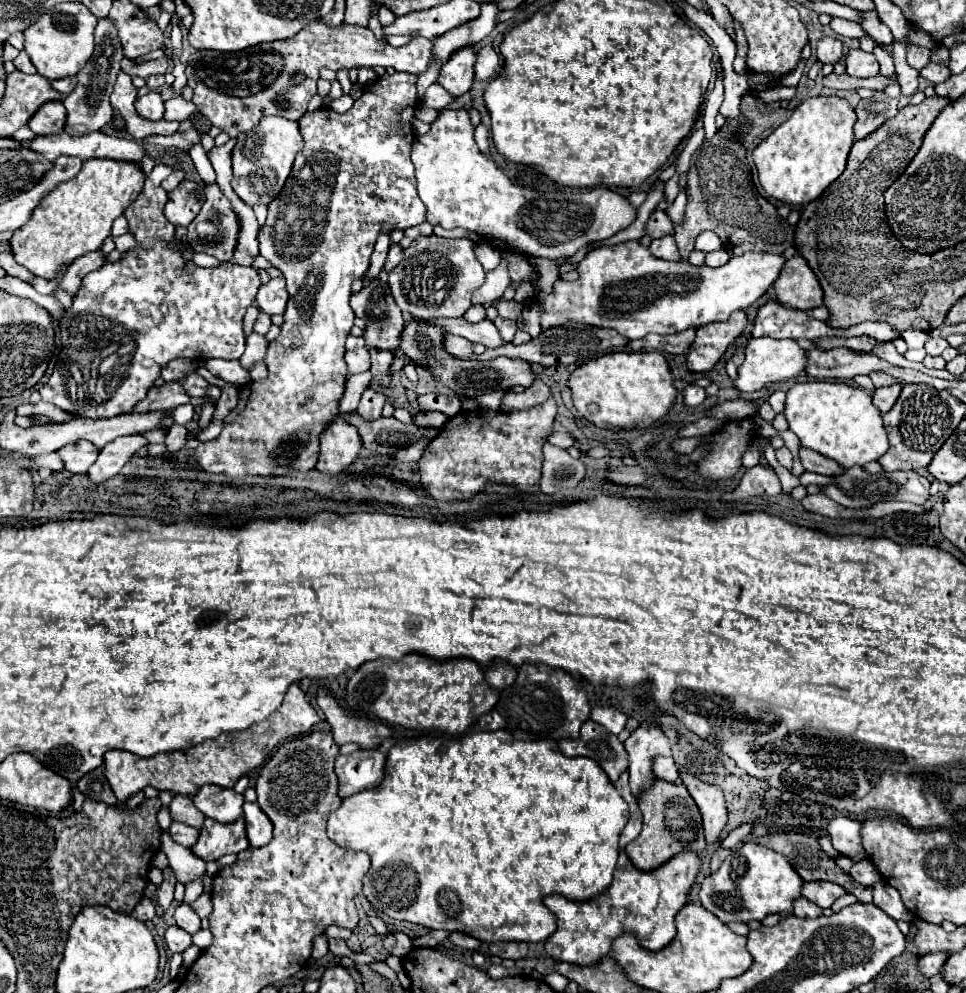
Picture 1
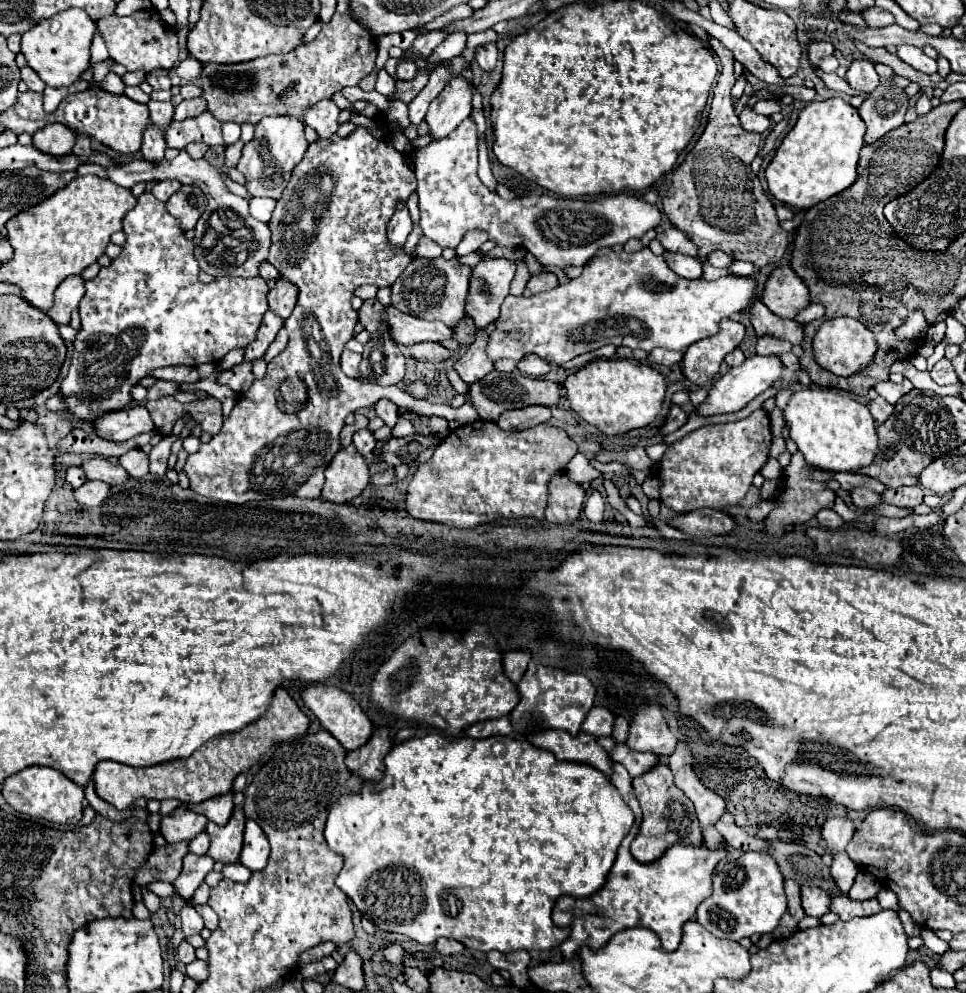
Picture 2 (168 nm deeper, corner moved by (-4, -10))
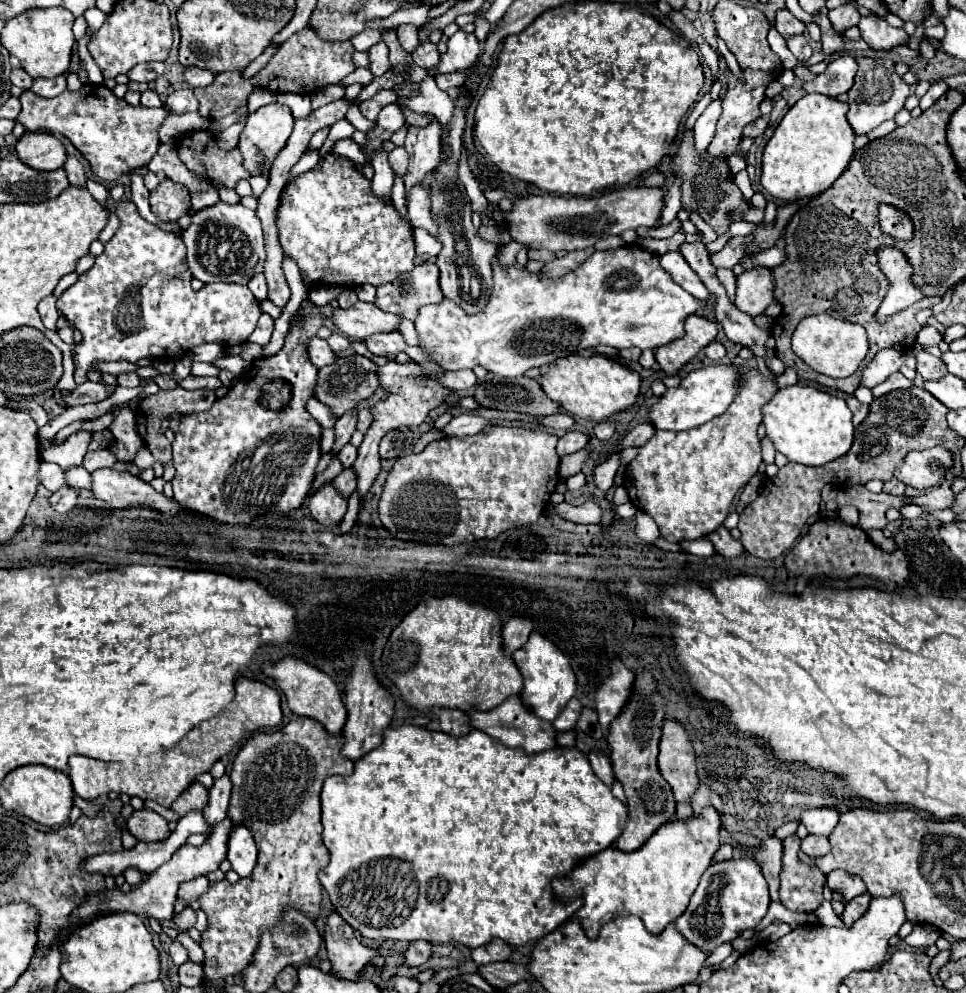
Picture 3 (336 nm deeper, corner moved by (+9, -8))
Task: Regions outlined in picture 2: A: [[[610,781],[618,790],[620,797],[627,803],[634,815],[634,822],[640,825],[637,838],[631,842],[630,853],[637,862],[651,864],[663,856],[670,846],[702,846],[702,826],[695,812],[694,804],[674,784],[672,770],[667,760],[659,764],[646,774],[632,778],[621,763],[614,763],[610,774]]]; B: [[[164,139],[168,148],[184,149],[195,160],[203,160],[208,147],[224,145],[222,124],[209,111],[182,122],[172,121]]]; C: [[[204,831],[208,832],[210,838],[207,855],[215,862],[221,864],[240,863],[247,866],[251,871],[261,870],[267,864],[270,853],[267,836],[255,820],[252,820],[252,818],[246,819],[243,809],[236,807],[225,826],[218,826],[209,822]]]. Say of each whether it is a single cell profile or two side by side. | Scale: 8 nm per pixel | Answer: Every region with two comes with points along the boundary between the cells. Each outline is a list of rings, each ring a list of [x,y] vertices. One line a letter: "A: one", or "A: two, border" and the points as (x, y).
A: two, border (632, 778), (631, 784), (634, 796), (641, 810), (642, 819), (640, 825)
B: two, border (208, 146), (203, 141), (191, 141), (183, 148)
C: two, border (247, 819), (244, 824), (242, 847), (238, 858), (239, 862)

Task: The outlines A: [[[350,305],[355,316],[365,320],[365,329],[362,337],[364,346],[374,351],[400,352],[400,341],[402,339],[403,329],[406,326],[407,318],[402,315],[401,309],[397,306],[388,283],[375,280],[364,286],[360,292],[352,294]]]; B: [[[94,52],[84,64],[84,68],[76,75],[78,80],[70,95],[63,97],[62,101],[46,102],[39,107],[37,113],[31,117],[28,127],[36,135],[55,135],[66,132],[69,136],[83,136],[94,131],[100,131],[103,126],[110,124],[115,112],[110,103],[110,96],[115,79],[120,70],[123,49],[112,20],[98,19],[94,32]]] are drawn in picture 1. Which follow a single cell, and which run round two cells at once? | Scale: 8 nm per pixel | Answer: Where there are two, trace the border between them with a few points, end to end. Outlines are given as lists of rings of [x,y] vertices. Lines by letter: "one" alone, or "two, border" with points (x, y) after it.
A: one
B: two, border (62, 101), (66, 111), (64, 130)

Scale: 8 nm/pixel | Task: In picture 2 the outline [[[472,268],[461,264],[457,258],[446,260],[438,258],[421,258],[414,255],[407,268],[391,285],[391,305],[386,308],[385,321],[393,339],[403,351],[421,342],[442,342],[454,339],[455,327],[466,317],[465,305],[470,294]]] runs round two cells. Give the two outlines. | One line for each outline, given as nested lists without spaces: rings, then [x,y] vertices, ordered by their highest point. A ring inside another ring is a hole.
[[[414,255],[407,268],[391,285],[391,305],[397,310],[415,318],[427,321],[439,321],[454,329],[466,317],[465,305],[470,294],[472,268],[461,264],[457,258],[446,260],[438,258],[421,258]]]
[[[389,305],[385,311],[385,321],[393,339],[398,342],[403,351],[421,342],[442,342],[444,339],[454,339],[457,334],[452,326],[439,321],[427,321],[405,314]]]

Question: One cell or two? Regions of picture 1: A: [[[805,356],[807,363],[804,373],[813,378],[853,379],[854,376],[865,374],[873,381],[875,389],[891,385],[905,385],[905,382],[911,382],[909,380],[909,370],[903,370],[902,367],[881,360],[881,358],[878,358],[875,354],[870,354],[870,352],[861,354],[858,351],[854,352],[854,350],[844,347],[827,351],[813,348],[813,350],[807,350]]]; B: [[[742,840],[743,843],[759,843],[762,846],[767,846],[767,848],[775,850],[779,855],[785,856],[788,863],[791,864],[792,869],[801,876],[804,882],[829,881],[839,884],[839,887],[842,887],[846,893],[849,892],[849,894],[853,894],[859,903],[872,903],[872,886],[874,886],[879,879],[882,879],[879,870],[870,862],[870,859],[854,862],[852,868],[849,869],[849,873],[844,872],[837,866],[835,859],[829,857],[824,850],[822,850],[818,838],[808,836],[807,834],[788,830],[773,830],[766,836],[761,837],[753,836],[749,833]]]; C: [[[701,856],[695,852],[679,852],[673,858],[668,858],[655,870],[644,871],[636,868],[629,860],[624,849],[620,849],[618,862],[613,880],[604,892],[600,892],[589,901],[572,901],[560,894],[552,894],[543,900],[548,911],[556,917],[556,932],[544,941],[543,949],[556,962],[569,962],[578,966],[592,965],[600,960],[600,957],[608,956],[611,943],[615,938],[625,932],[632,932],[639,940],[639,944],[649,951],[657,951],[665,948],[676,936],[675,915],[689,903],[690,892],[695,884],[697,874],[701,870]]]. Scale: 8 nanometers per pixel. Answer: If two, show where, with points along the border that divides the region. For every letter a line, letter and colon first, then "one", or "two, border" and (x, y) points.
A: two, border (867, 374), (871, 371), (881, 370), (904, 382)
B: two, border (847, 873), (856, 881), (871, 887)
C: one

